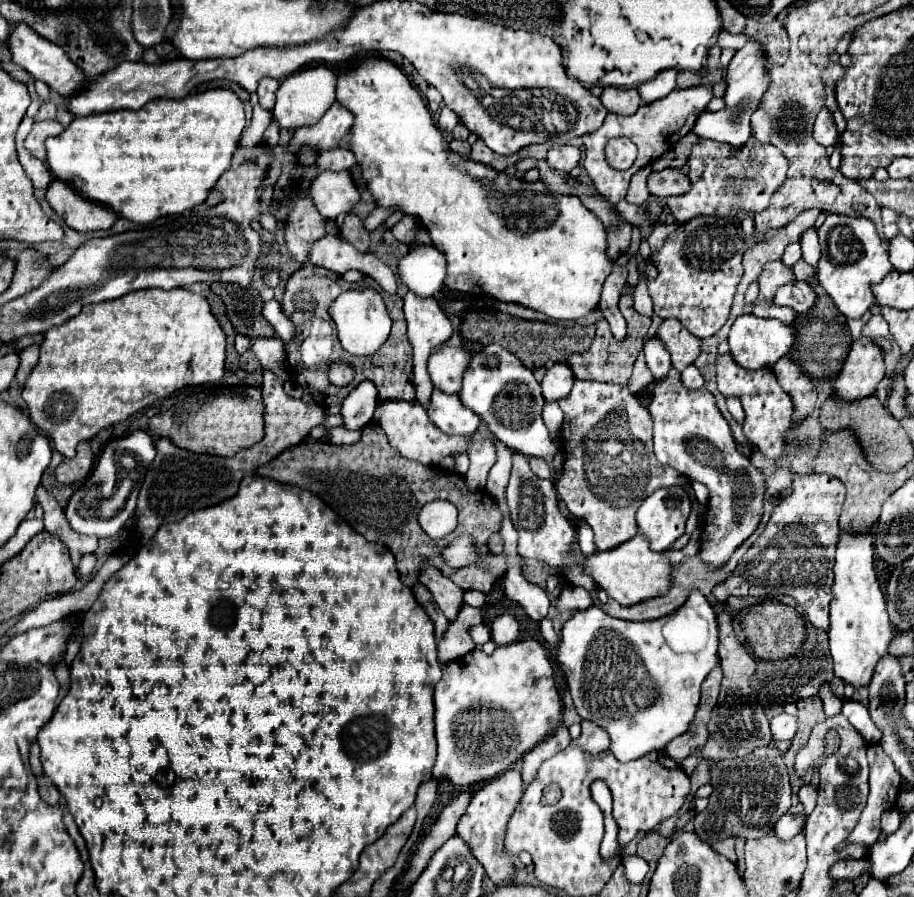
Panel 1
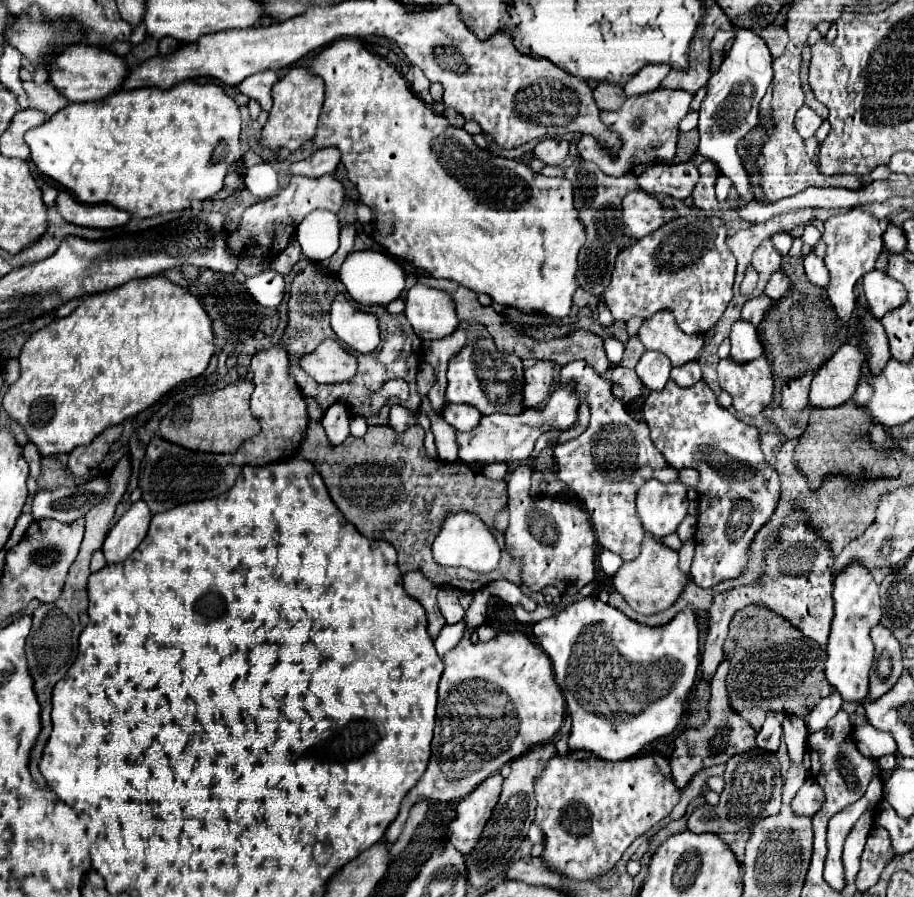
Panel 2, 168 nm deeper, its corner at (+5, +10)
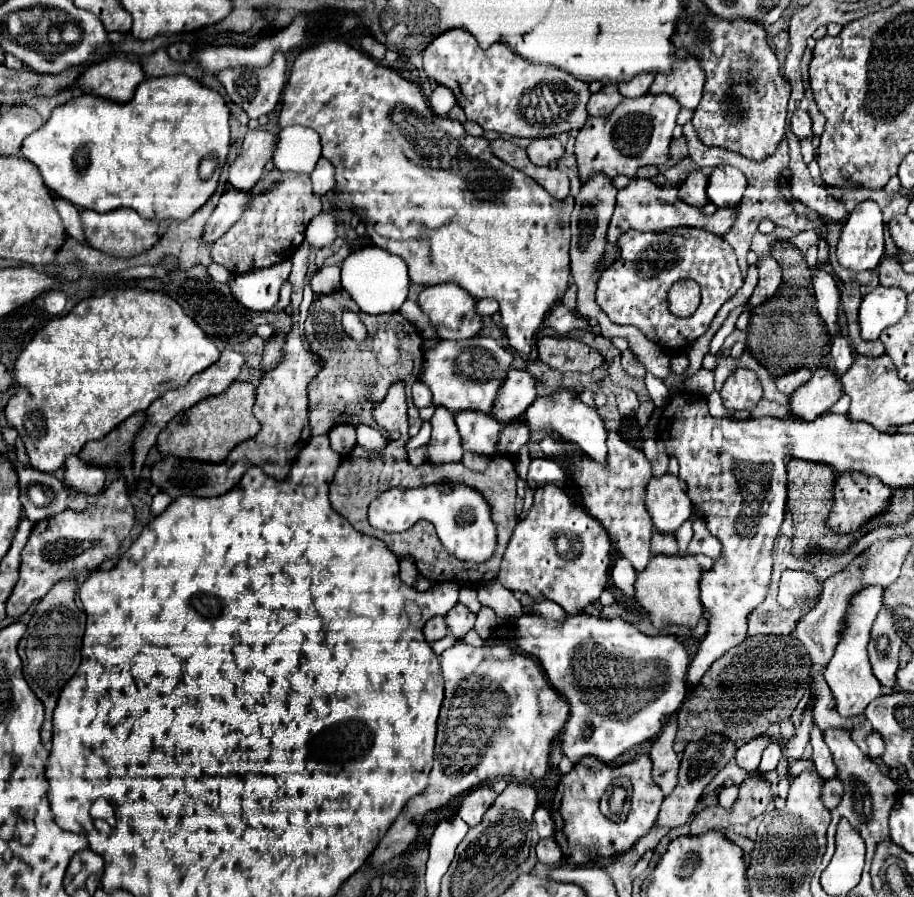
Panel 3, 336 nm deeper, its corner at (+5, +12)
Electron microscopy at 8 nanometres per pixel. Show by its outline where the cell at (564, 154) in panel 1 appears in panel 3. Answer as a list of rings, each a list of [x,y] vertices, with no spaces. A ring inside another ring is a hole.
[[[535,138],[527,146],[527,156],[535,166],[549,166],[563,156],[563,146],[557,138]]]

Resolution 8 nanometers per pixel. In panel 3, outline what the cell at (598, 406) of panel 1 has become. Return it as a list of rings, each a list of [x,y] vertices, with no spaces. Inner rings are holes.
[[[609,432],[607,438],[607,448],[609,448],[607,466],[601,466],[599,462],[585,456],[579,450],[579,446],[575,446],[573,442],[547,440],[547,436],[543,436],[539,440],[539,448],[543,450],[543,454],[551,454],[561,468],[567,468],[571,472],[575,482],[581,486],[585,508],[605,526],[619,554],[627,558],[637,572],[645,570],[651,558],[649,544],[653,530],[653,522],[645,510],[645,486],[649,478],[653,478],[653,474],[651,474],[651,462],[645,458],[645,454],[641,450],[631,448],[615,432]]]

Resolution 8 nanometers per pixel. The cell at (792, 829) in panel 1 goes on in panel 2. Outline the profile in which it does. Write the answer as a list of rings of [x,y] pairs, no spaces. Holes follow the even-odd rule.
[[[811,778],[805,780],[805,784],[801,786],[801,790],[797,792],[797,796],[793,798],[793,812],[797,816],[813,816],[819,808],[821,808],[821,802],[825,800],[823,796],[823,790],[819,788],[819,784],[815,782],[815,790],[809,786],[809,782],[815,782]]]

